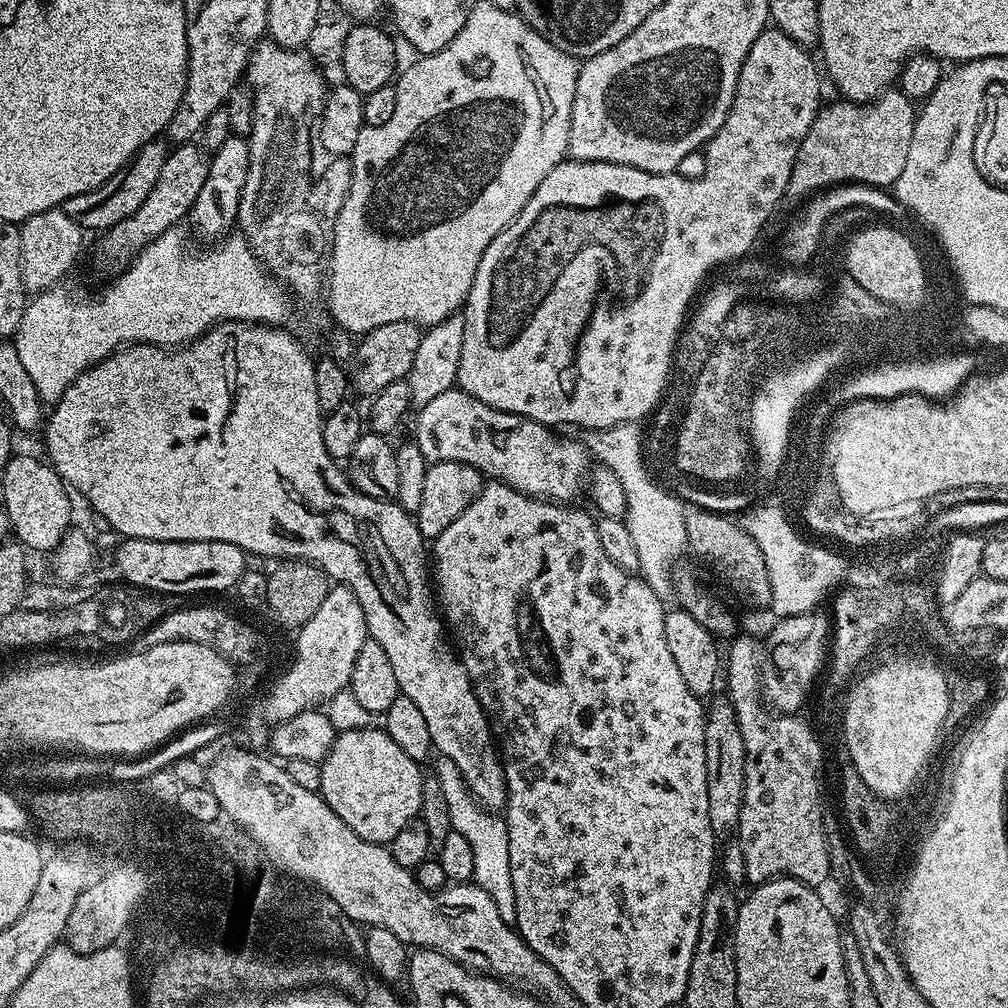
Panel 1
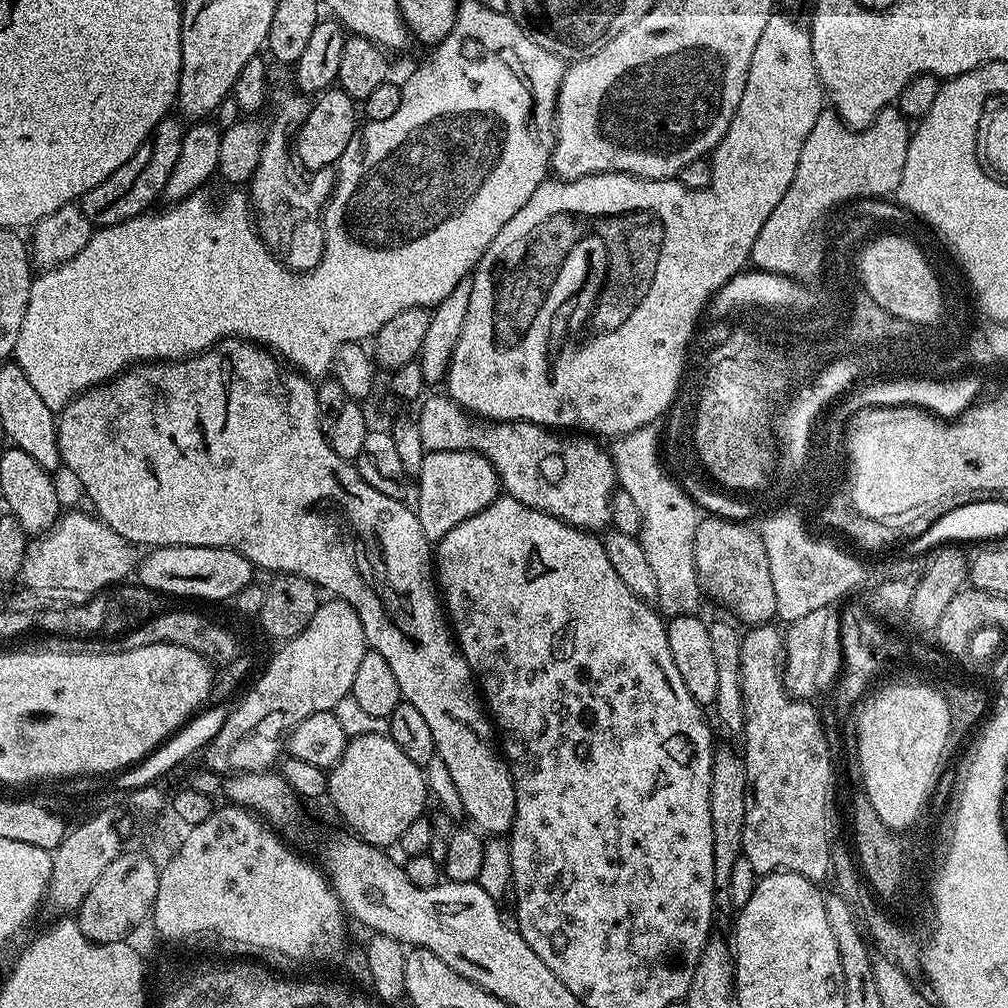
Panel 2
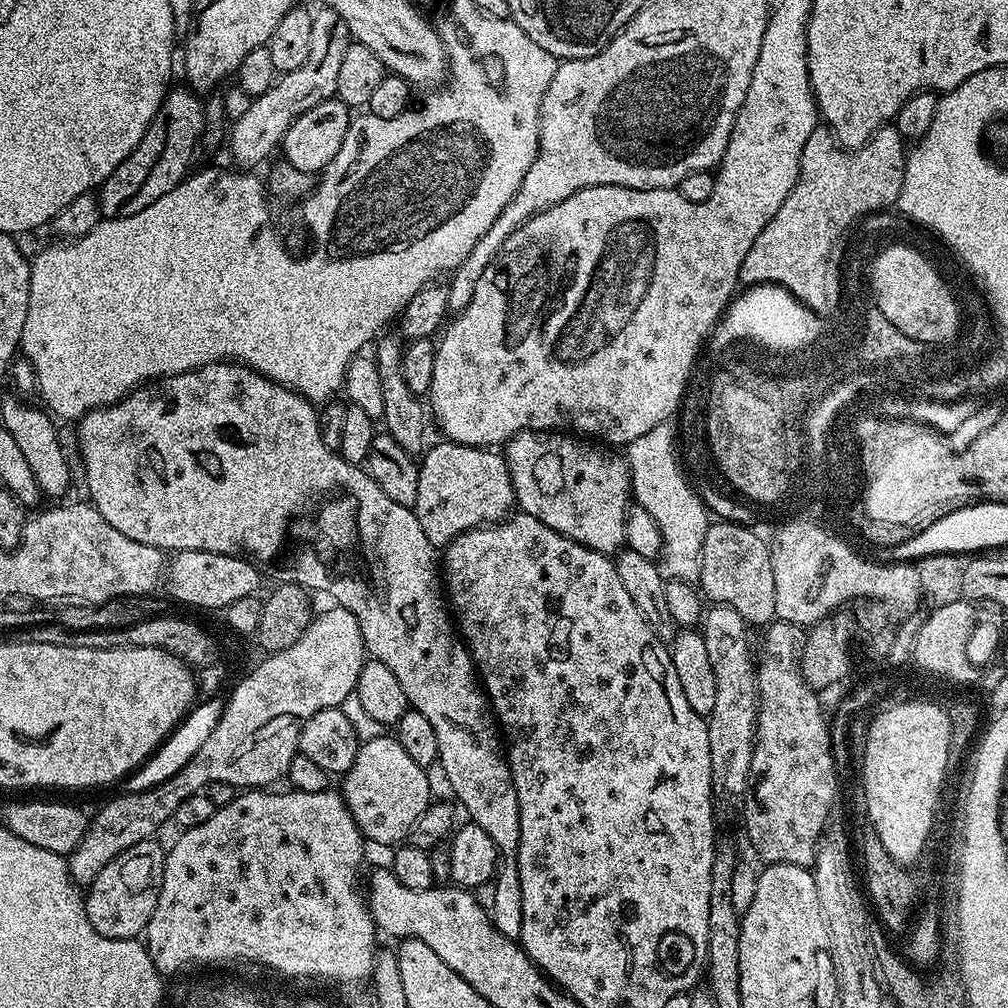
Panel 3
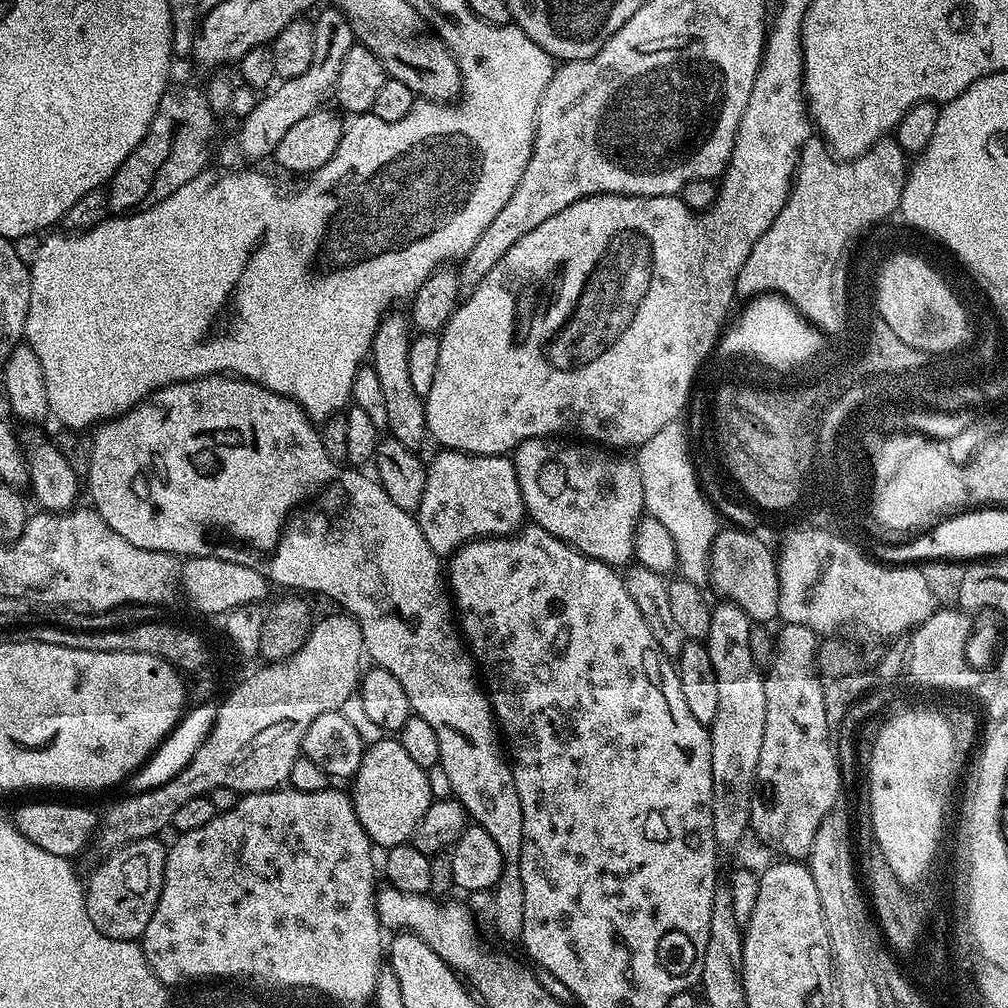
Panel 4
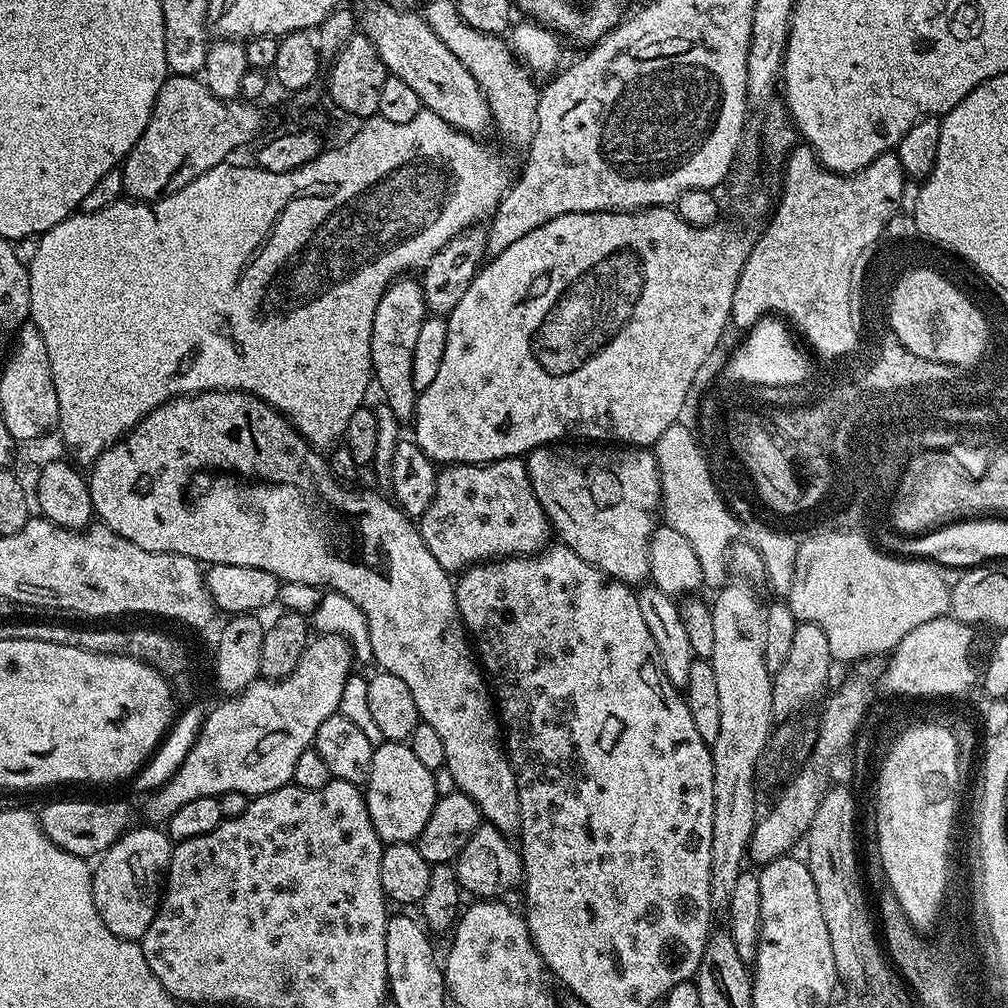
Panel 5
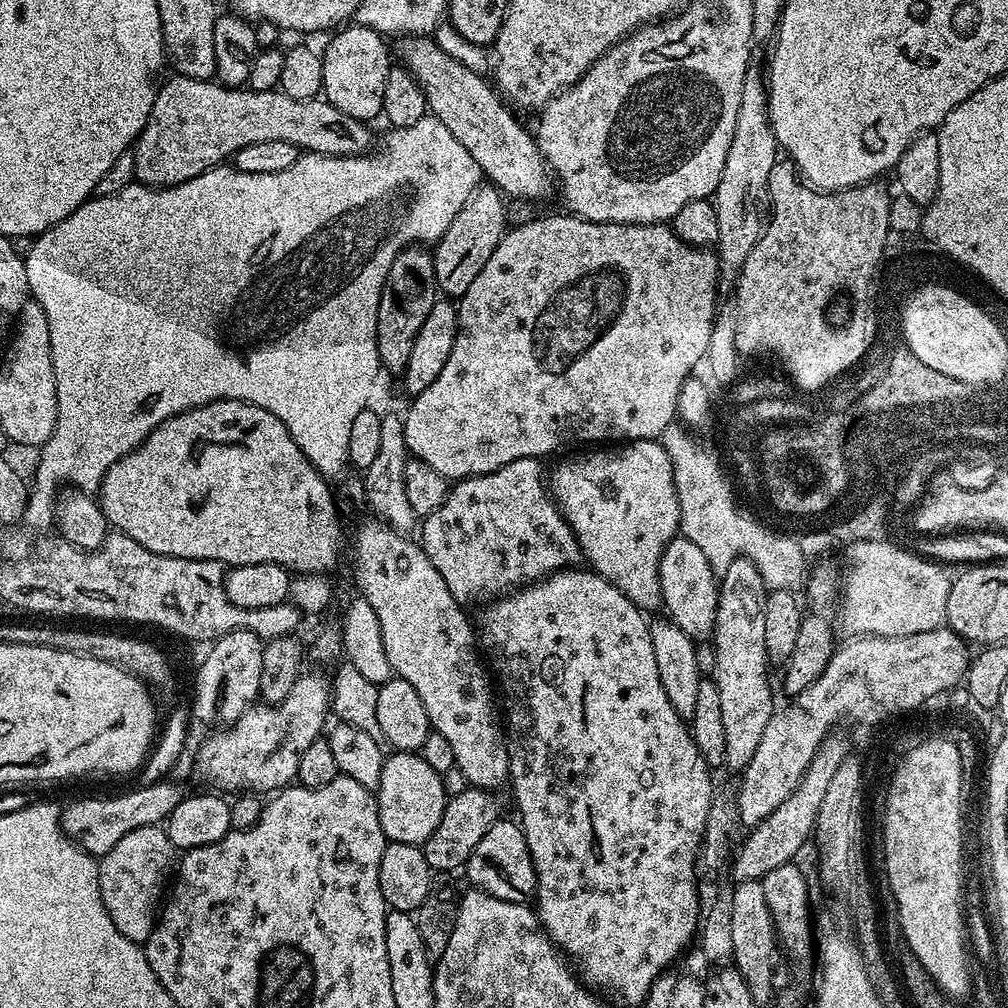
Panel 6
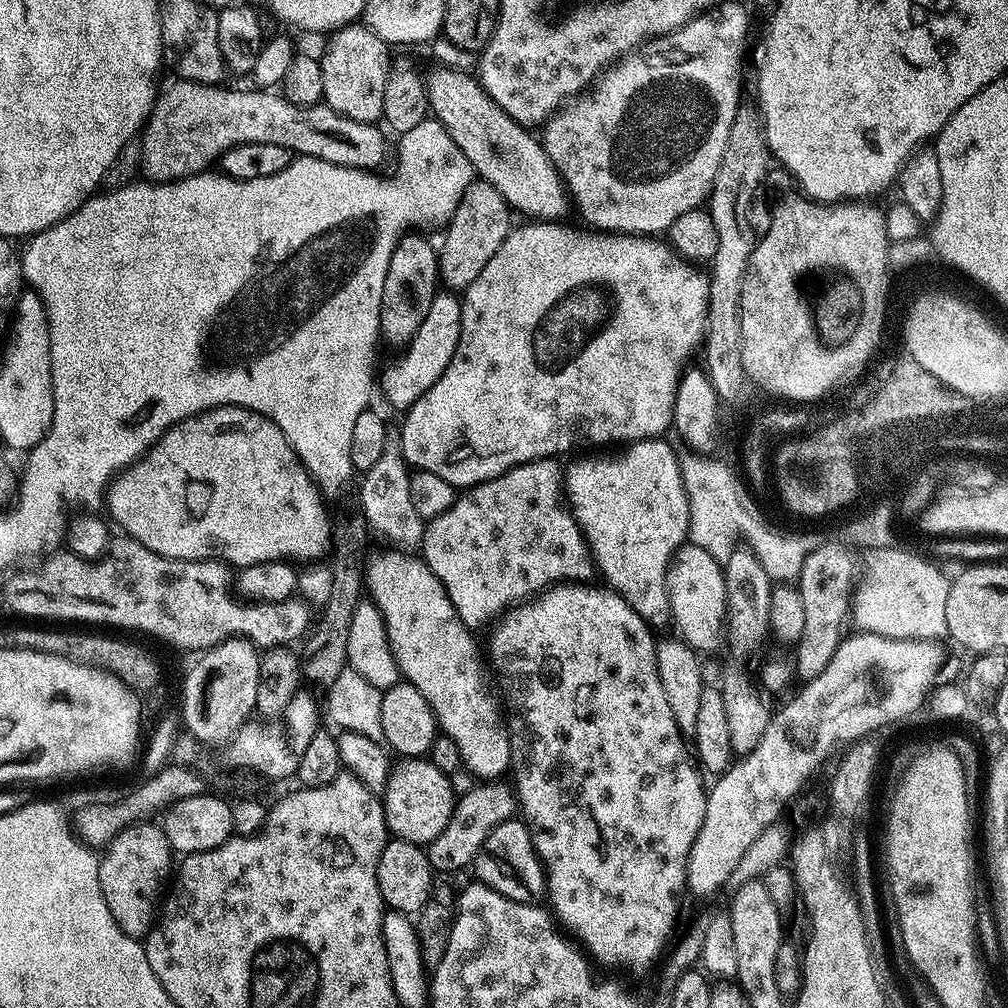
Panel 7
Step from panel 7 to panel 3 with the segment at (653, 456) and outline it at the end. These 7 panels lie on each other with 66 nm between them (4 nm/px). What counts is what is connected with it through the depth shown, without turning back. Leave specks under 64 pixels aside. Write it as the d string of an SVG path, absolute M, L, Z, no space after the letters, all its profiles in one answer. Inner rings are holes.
M531 430L519 432L503 449L502 455L508 462L510 478L516 491L519 511L538 518L550 530L578 542L595 552L616 554L625 543L624 519L628 516L632 493L632 473L628 470L627 459L623 455L611 456L603 447L595 448L595 443L583 439L571 440L571 435L556 430L541 433Z

